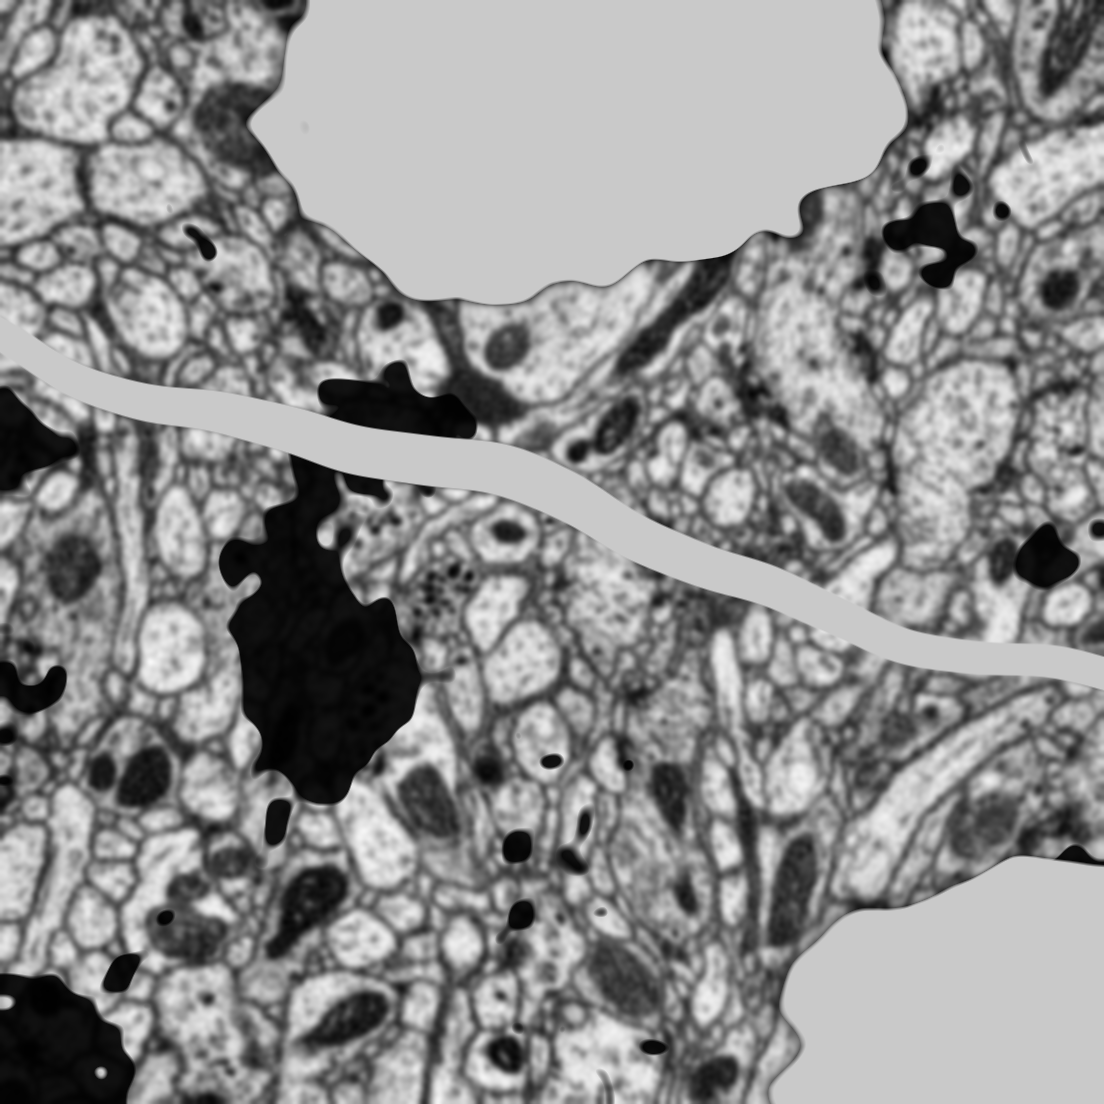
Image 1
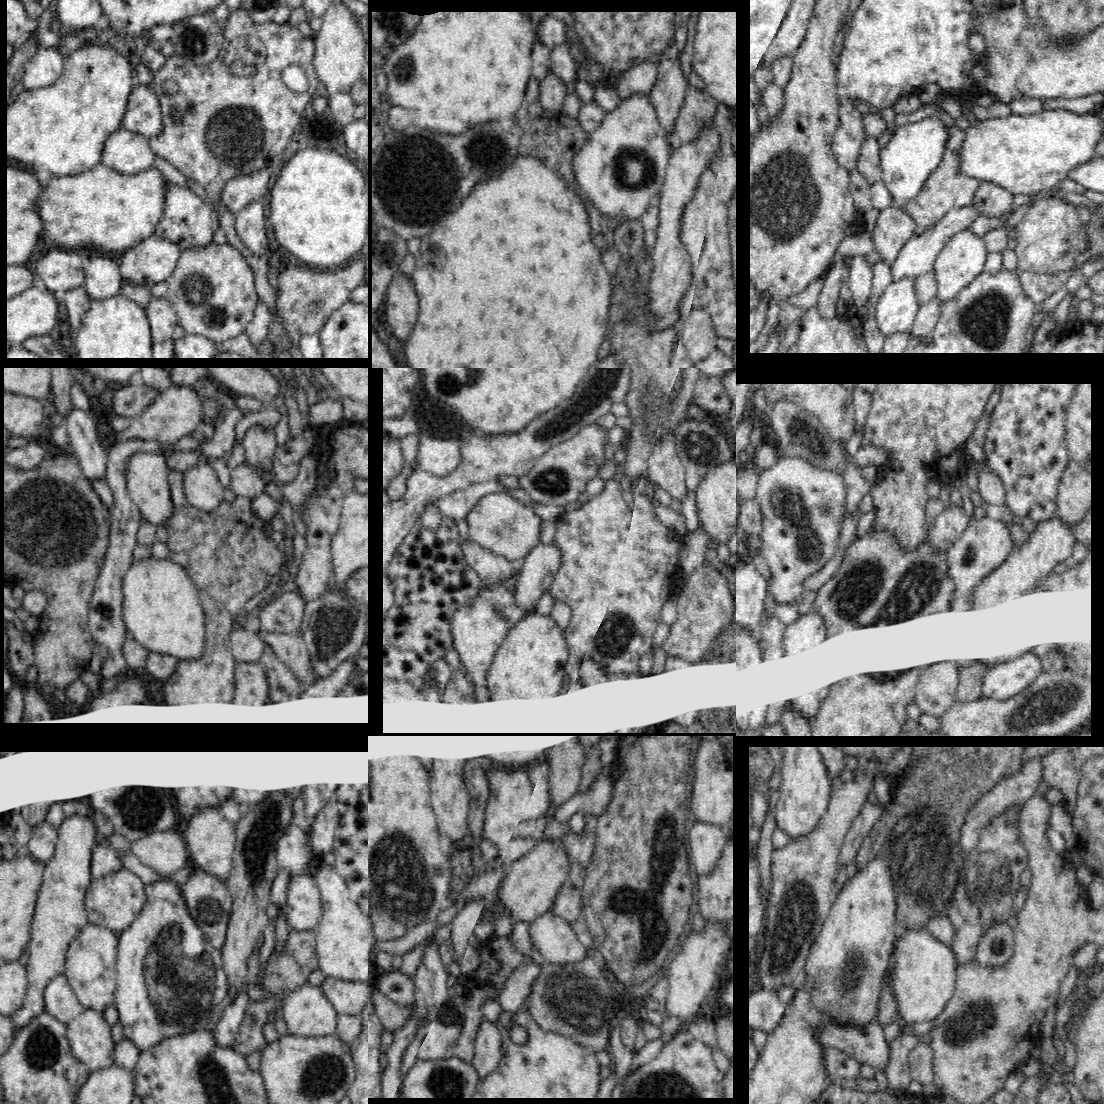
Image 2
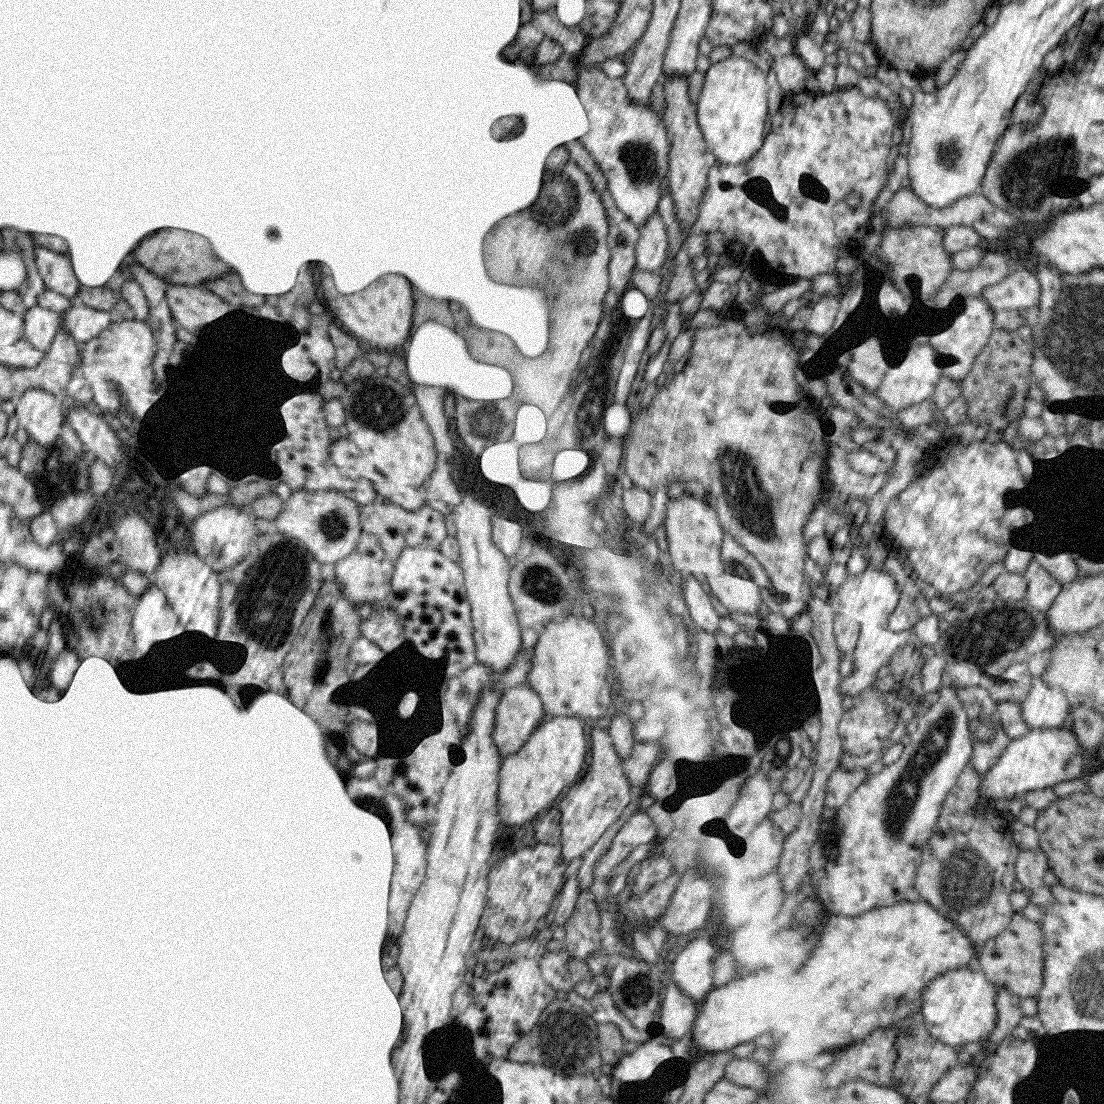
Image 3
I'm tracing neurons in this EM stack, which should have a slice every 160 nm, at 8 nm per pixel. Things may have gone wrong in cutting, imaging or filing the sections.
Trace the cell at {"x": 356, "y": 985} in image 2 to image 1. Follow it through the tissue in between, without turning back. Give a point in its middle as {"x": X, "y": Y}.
{"x": 406, "y": 914}

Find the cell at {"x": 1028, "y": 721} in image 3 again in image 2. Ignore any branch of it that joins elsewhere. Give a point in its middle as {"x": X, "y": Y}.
{"x": 1003, "y": 681}

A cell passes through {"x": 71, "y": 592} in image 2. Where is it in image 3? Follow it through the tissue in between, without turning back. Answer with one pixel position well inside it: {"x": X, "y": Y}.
{"x": 99, "y": 624}

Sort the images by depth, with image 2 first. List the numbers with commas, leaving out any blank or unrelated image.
2, 1, 3

